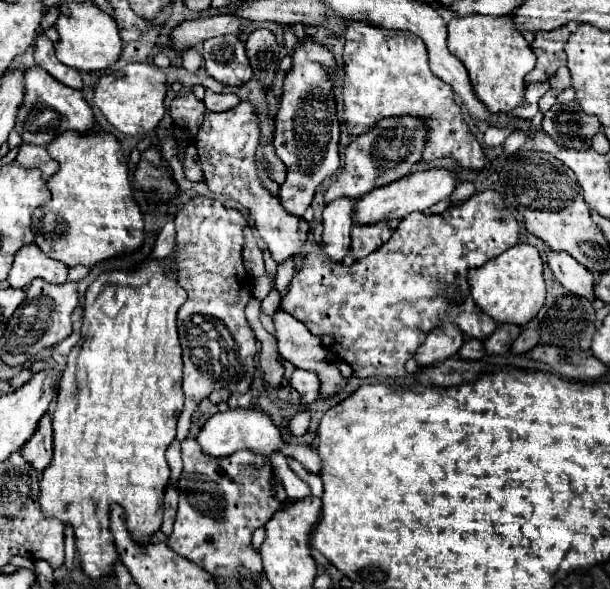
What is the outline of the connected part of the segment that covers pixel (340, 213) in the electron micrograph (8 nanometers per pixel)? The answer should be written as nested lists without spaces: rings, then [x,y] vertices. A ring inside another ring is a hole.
[[[338,198],[326,204],[324,208],[324,244],[326,254],[332,260],[342,260],[350,246],[350,228],[352,228],[352,214],[354,214],[354,198]]]

